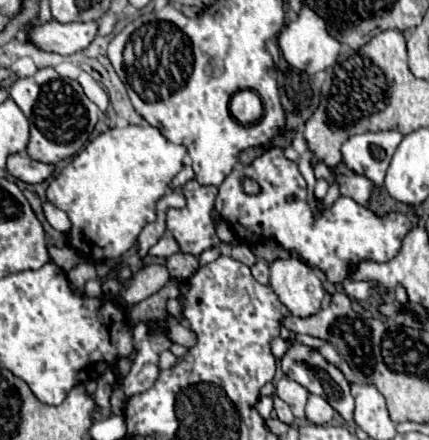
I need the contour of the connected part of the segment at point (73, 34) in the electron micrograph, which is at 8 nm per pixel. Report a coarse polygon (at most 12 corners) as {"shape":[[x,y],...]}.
{"shape":[[96,22],[34,26],[30,38],[48,52],[76,54],[98,34]]}

